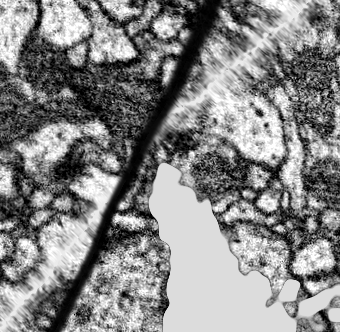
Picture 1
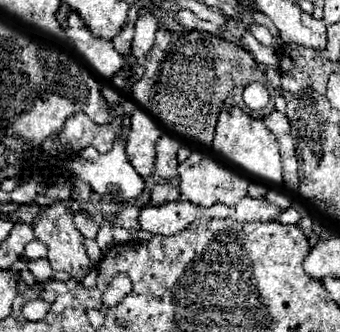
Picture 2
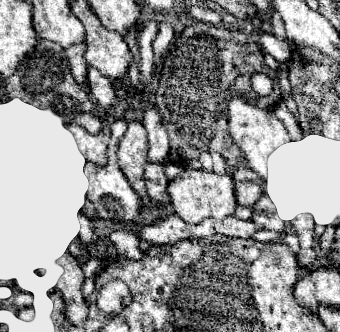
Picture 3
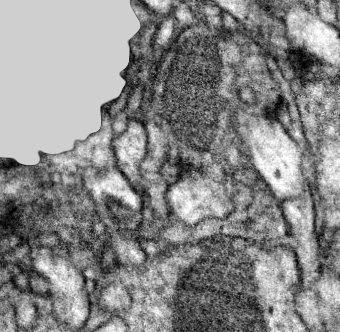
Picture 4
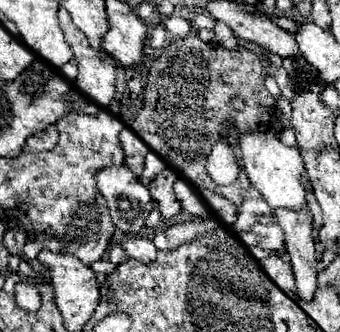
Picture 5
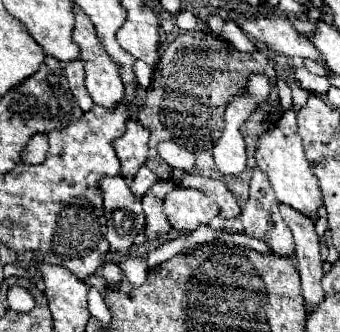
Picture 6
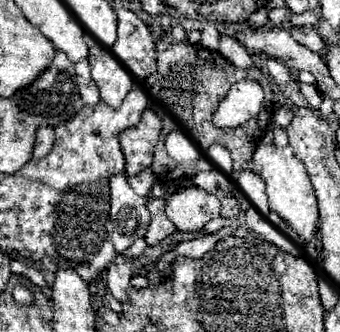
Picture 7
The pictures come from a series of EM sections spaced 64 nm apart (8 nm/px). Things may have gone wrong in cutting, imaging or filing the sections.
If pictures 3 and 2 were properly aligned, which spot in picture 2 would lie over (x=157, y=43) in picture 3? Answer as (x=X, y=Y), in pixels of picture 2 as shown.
(x=151, y=54)

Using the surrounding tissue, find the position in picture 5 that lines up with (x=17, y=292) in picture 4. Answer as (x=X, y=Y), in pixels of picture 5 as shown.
(x=22, y=286)

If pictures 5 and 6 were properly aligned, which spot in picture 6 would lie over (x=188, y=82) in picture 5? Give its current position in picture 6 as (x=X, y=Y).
(x=196, y=73)

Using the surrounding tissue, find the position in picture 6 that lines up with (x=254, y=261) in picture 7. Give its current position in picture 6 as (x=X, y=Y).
(x=244, y=270)

